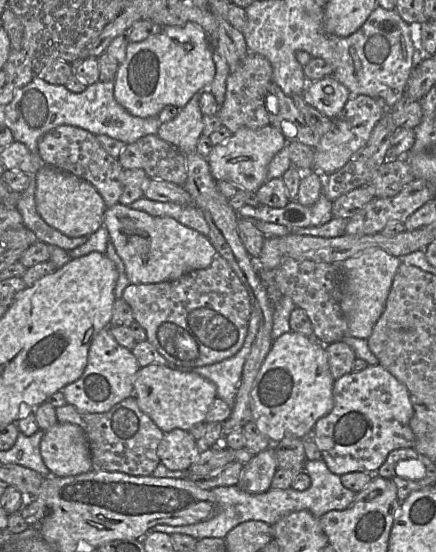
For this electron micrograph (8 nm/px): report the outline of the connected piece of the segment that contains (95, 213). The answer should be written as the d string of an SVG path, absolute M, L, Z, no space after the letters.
M42 165L36 173L36 210L51 227L67 237L87 236L103 224L106 210L102 196L88 181L49 165Z

